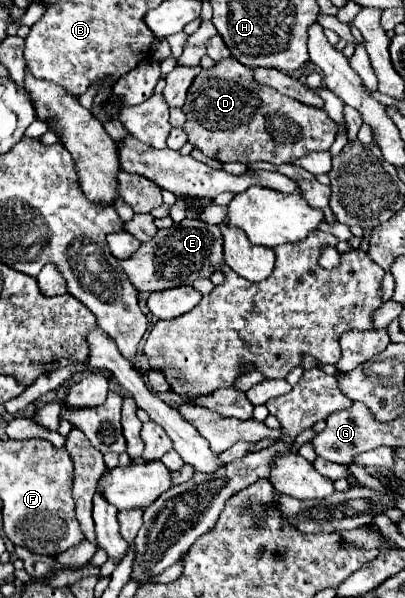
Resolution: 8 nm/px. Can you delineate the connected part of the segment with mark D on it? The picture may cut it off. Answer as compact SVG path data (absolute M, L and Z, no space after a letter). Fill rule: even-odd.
M233 58L221 60L213 68L199 72L199 76L193 80L187 92L183 112L187 116L187 124L183 126L183 130L187 132L189 142L195 148L199 148L205 156L215 158L223 164L225 162L243 162L243 164L271 162L279 166L279 164L303 158L309 152L329 150L329 146L335 142L335 130L337 130L337 124L327 116L323 108L307 106L295 98L279 94L277 90L269 86L251 84L251 70L235 62Z

